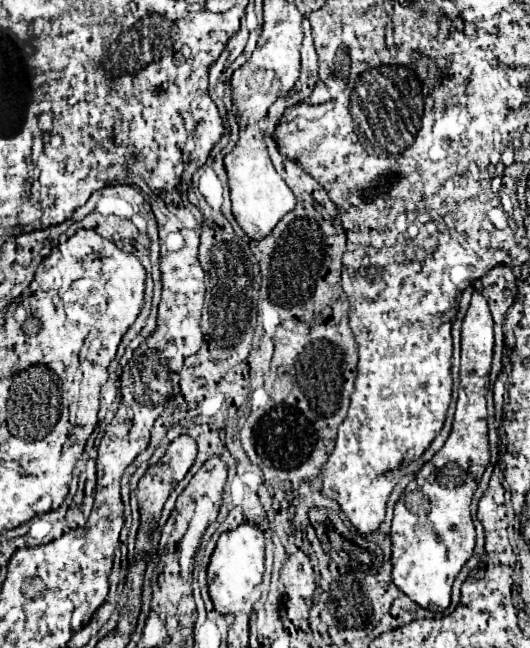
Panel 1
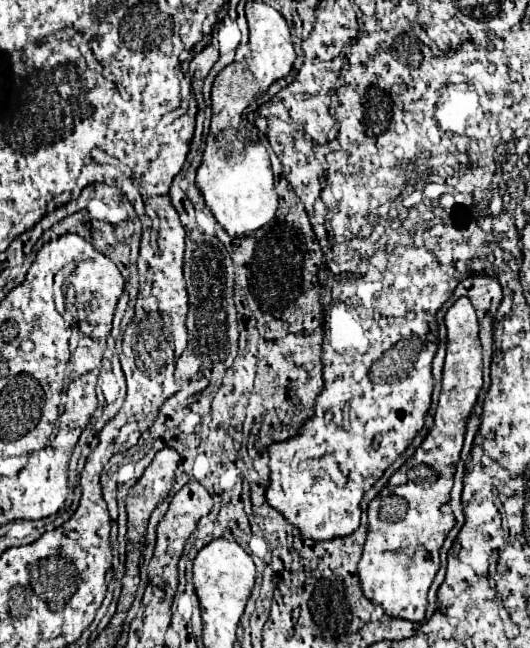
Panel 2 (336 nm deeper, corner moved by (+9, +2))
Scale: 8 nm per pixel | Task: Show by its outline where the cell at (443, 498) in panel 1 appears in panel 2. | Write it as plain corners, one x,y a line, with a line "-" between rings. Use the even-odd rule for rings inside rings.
459,298
447,310
445,326
447,356
443,366
441,398
435,410
435,424
415,454
389,478
381,490
381,496
377,494
369,502
369,532
357,566
365,598
381,606
387,616
409,622
421,622
425,618
427,592
439,570
439,550
445,536
455,526
455,516
447,506
449,492
463,446
467,418
483,384
479,322
469,298

